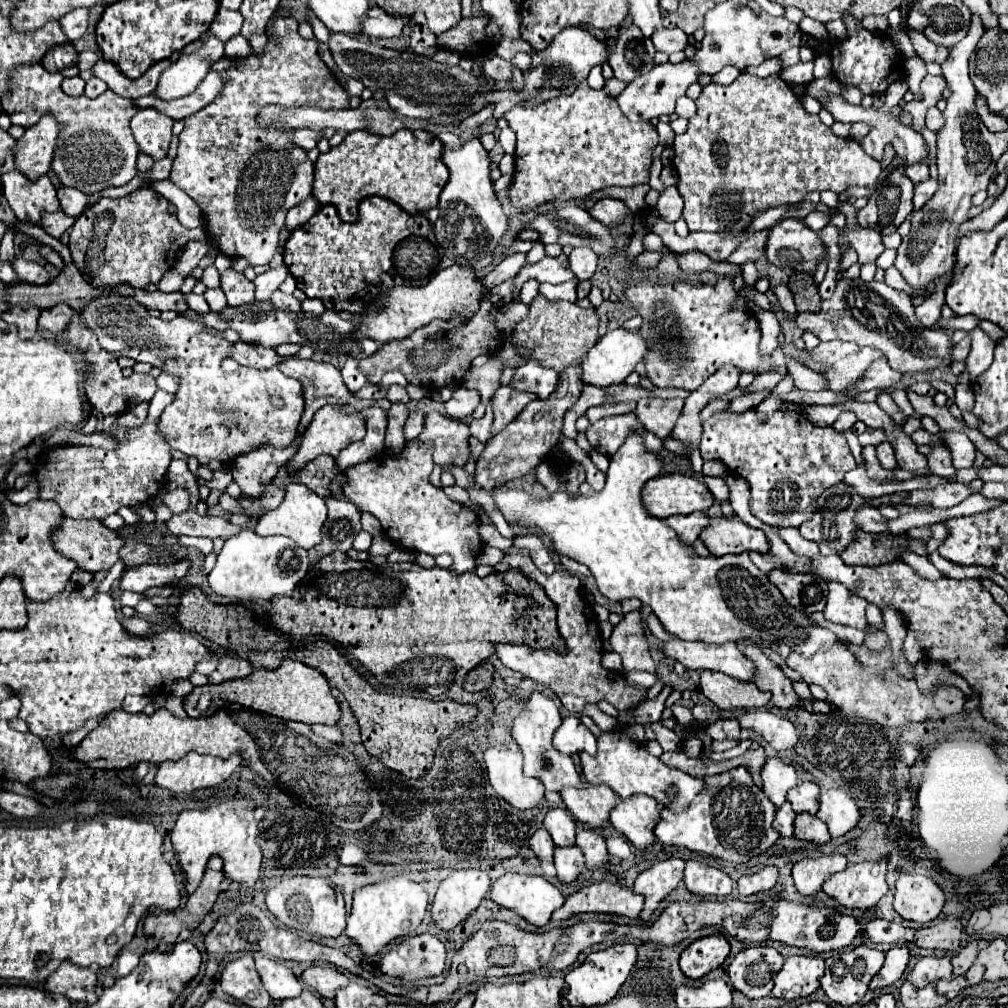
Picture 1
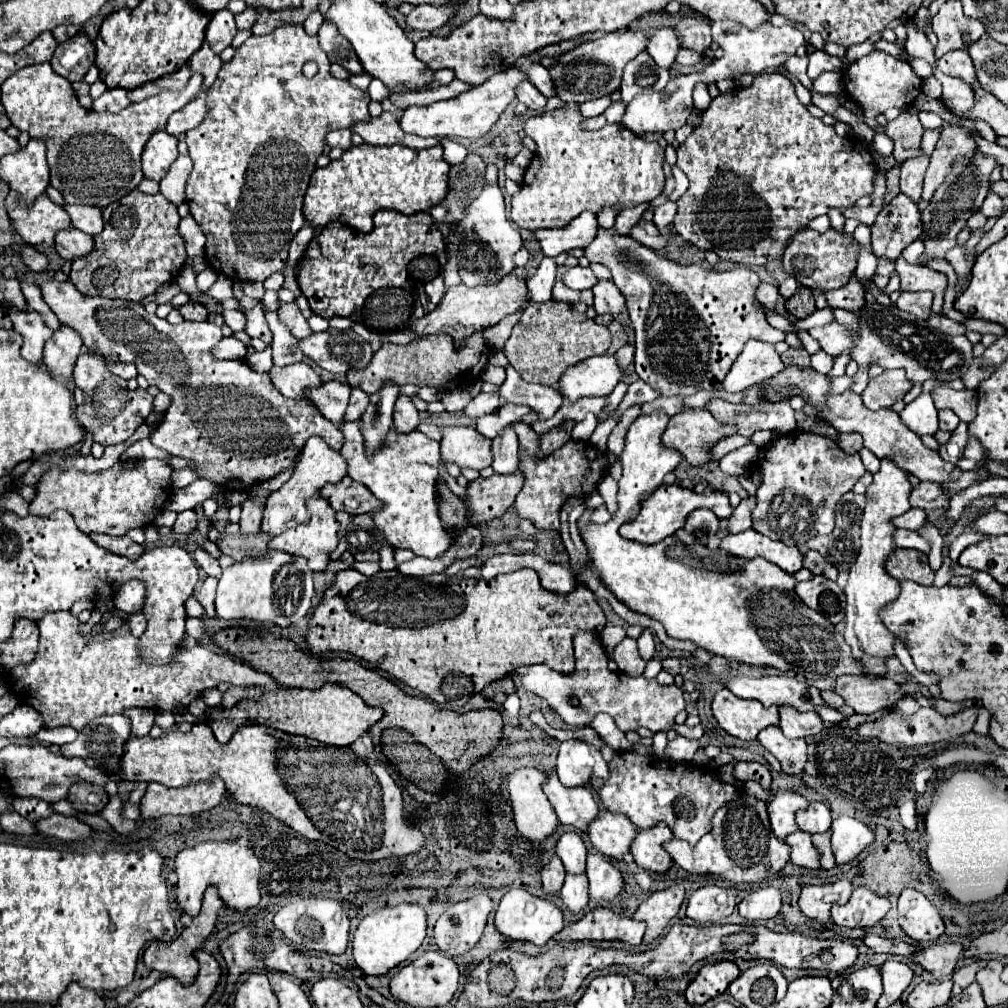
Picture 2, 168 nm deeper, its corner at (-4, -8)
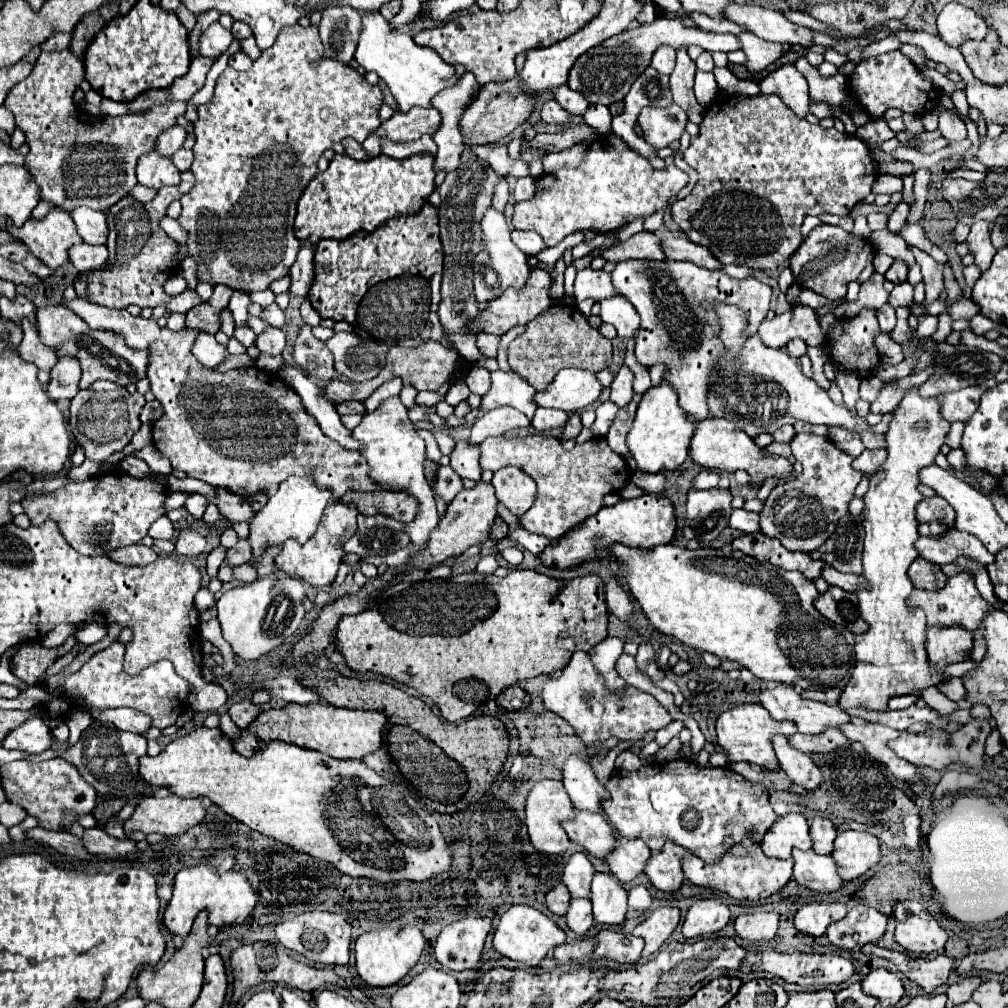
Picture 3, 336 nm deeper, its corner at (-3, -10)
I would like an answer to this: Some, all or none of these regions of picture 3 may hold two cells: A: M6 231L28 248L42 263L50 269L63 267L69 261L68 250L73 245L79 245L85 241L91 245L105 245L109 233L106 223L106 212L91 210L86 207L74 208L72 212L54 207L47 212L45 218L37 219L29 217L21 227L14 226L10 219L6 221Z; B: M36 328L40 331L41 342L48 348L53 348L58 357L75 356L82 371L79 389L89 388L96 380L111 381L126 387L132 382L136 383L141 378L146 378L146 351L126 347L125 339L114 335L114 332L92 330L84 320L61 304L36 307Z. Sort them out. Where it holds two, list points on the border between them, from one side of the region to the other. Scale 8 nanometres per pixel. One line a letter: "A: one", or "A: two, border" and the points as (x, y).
A: two, border (70, 213), (73, 227), (83, 240)
B: one

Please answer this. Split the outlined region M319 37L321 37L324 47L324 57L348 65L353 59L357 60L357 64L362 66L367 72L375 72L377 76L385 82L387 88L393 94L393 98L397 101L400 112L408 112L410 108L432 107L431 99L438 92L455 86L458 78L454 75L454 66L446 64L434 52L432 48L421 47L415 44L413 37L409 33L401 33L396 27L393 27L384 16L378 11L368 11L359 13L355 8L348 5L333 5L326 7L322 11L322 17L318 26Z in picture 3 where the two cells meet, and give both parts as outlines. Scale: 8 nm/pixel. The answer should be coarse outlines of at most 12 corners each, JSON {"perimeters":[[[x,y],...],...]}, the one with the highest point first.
{"perimeters":[[[326,7],[318,26],[324,57],[354,59],[361,13]],[[378,11],[361,13],[354,59],[400,112],[432,107],[454,66]]]}

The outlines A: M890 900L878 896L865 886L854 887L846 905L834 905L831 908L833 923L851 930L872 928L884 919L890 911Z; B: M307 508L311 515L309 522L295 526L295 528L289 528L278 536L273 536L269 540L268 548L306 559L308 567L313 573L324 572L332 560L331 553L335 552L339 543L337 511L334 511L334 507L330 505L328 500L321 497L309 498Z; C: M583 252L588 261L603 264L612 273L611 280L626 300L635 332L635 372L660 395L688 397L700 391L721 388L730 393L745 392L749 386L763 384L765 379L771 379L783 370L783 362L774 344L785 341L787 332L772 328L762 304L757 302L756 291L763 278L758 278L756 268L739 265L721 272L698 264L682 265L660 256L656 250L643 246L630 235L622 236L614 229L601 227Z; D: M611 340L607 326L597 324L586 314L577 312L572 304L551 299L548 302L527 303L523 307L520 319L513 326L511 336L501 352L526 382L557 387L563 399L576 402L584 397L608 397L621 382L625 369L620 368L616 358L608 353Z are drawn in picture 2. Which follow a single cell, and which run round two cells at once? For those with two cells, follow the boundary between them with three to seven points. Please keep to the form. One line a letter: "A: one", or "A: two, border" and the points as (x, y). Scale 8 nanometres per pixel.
A: one
B: one
C: two, border (774, 343), (757, 338), (750, 339), (729, 367), (722, 379), (722, 387)
D: two, border (607, 353), (591, 355), (573, 363), (559, 377), (557, 386)

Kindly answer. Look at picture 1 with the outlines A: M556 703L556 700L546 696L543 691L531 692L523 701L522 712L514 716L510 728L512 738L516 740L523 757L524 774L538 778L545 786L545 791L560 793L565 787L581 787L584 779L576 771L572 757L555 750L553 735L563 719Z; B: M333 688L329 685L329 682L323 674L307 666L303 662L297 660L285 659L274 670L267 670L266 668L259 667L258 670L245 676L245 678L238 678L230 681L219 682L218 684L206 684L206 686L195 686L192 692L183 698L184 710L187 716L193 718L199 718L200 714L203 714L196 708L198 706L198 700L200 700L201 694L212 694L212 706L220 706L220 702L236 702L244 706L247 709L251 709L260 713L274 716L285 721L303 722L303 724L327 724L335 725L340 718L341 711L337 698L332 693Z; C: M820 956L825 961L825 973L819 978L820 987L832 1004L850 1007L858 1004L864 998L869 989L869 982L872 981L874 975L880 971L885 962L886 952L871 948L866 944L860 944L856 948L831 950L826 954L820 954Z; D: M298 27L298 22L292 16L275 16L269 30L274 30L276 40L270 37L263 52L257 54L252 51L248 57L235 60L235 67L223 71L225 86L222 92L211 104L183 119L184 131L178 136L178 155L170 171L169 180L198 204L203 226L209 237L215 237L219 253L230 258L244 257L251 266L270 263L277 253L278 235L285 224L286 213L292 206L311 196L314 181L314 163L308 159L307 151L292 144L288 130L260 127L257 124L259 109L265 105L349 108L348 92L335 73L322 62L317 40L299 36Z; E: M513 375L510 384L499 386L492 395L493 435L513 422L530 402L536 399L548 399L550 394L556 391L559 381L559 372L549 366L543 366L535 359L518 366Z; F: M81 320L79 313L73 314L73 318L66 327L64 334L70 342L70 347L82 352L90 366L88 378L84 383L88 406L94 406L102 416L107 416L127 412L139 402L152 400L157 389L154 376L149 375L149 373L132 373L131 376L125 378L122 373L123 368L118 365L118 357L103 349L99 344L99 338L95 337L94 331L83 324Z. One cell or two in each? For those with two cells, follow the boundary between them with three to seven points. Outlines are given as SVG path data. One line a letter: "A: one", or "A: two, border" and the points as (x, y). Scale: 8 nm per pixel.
A: one
B: one
C: one
D: one
E: two, border (510, 385), (516, 389), (530, 391), (537, 398)
F: one

